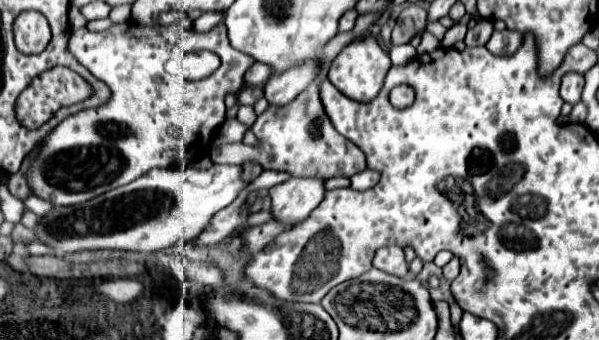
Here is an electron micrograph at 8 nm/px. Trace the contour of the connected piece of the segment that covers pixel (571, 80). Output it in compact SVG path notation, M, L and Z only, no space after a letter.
M569 72L563 76L561 80L561 98L569 104L575 104L581 100L581 92L583 92L583 76L577 72Z

